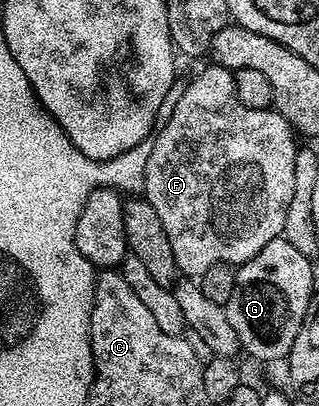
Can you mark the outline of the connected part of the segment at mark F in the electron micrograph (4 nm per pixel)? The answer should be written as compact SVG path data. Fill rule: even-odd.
M208 65L185 88L181 91L181 96L177 99L177 104L173 107L173 112L169 116L164 116L159 130L151 139L151 157L147 157L147 169L145 170L145 190L143 198L149 202L151 209L159 213L159 221L163 221L163 229L167 233L167 241L171 241L171 253L175 253L175 262L177 262L178 272L185 277L200 277L211 269L211 265L216 263L227 263L230 265L240 265L246 263L267 241L275 241L282 238L283 221L287 221L287 205L291 205L291 193L295 193L295 157L299 150L298 140L295 138L295 132L289 126L289 122L272 109L264 111L263 109L247 109L239 101L235 93L235 81L233 72L225 67Z

